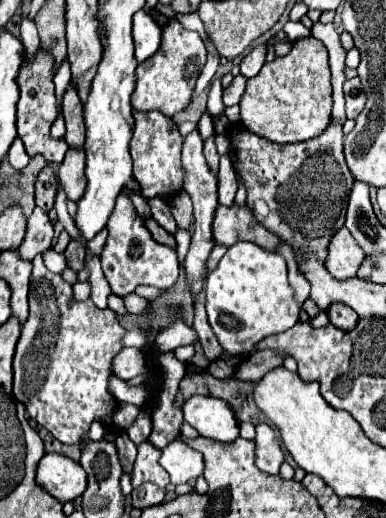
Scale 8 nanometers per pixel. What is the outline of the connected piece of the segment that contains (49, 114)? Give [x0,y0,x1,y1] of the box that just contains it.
[16,49,69,164]

